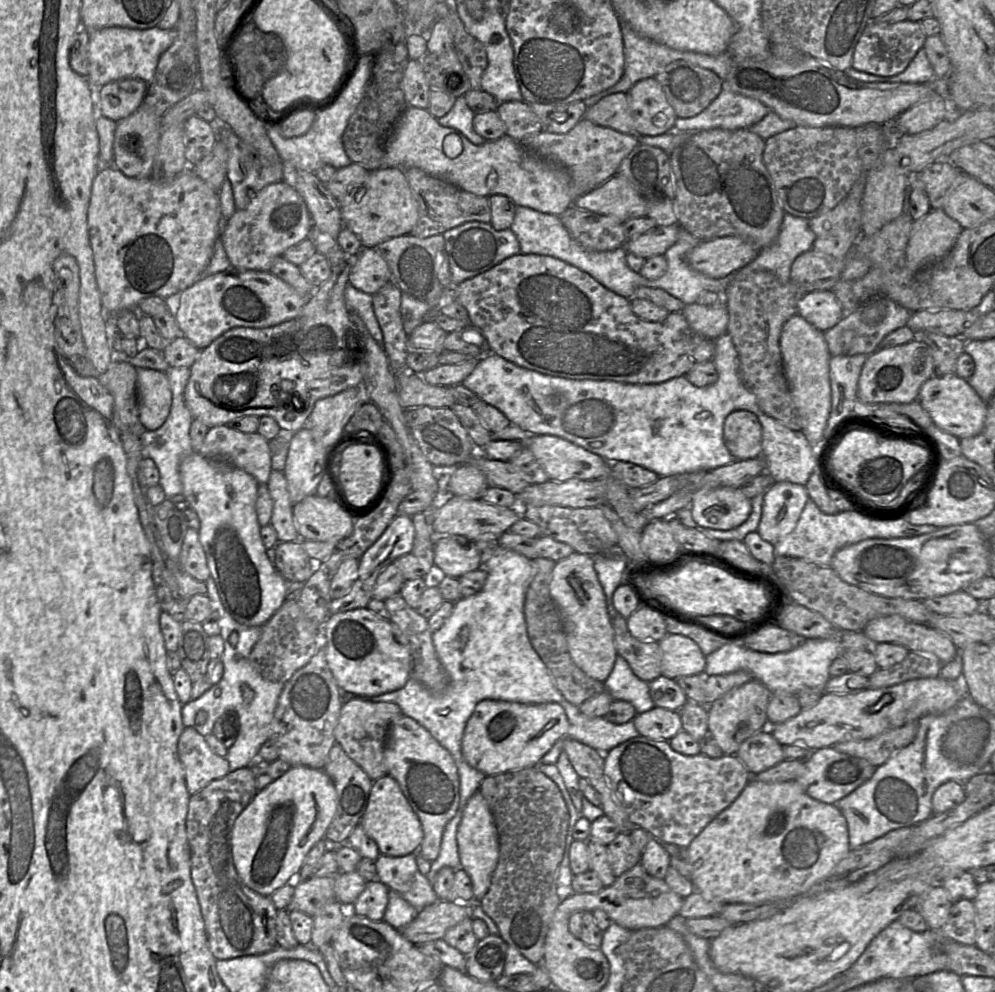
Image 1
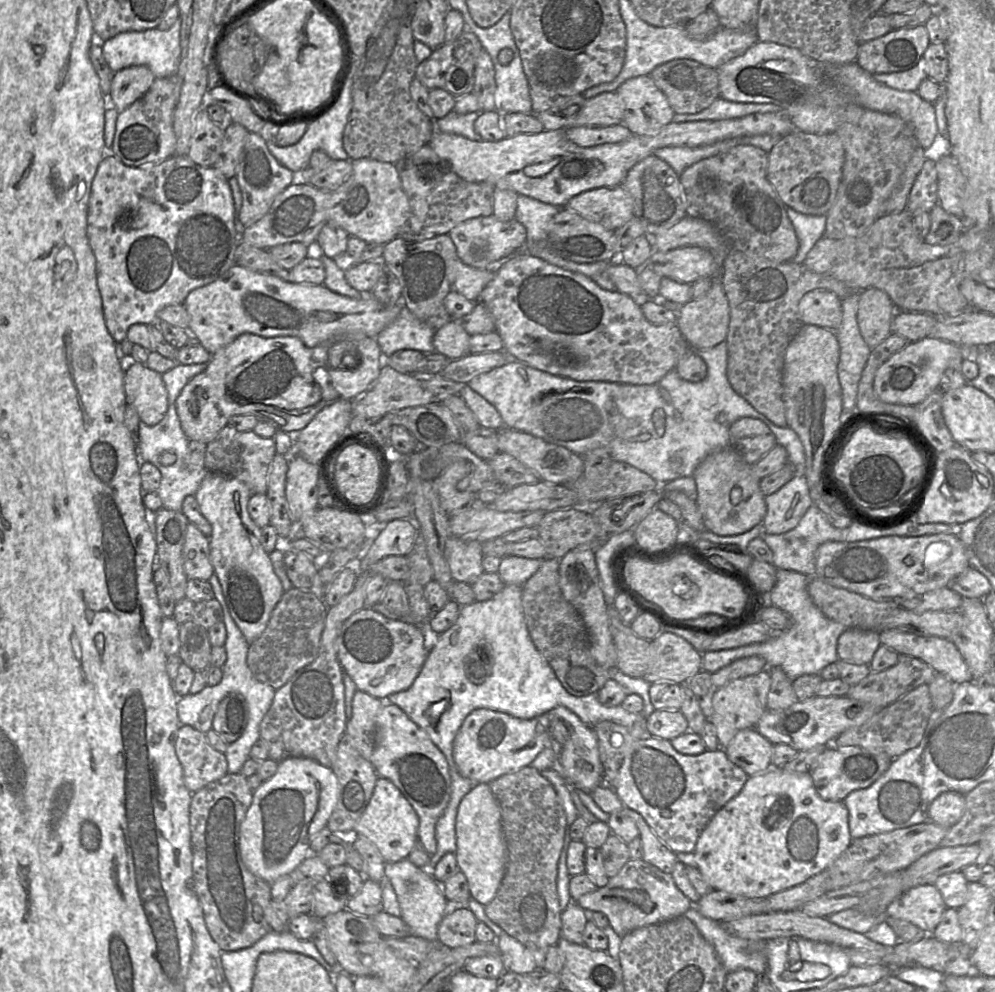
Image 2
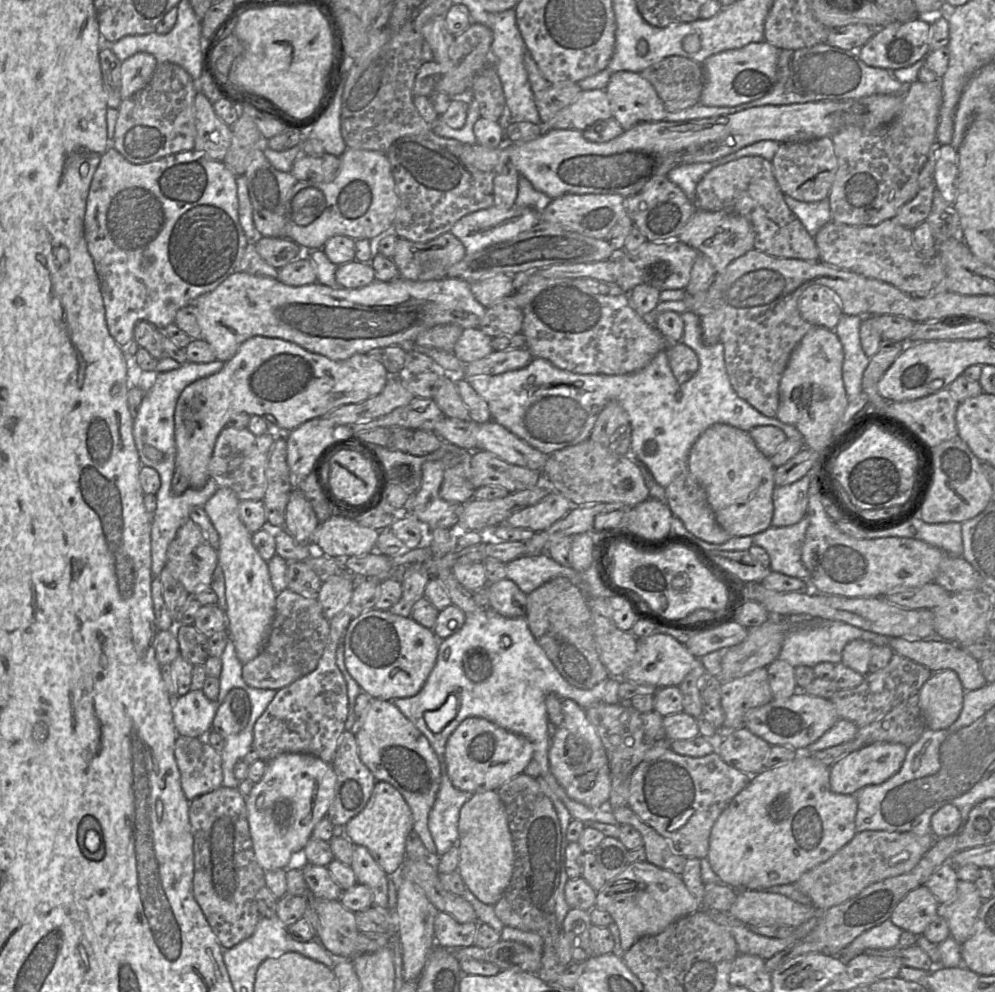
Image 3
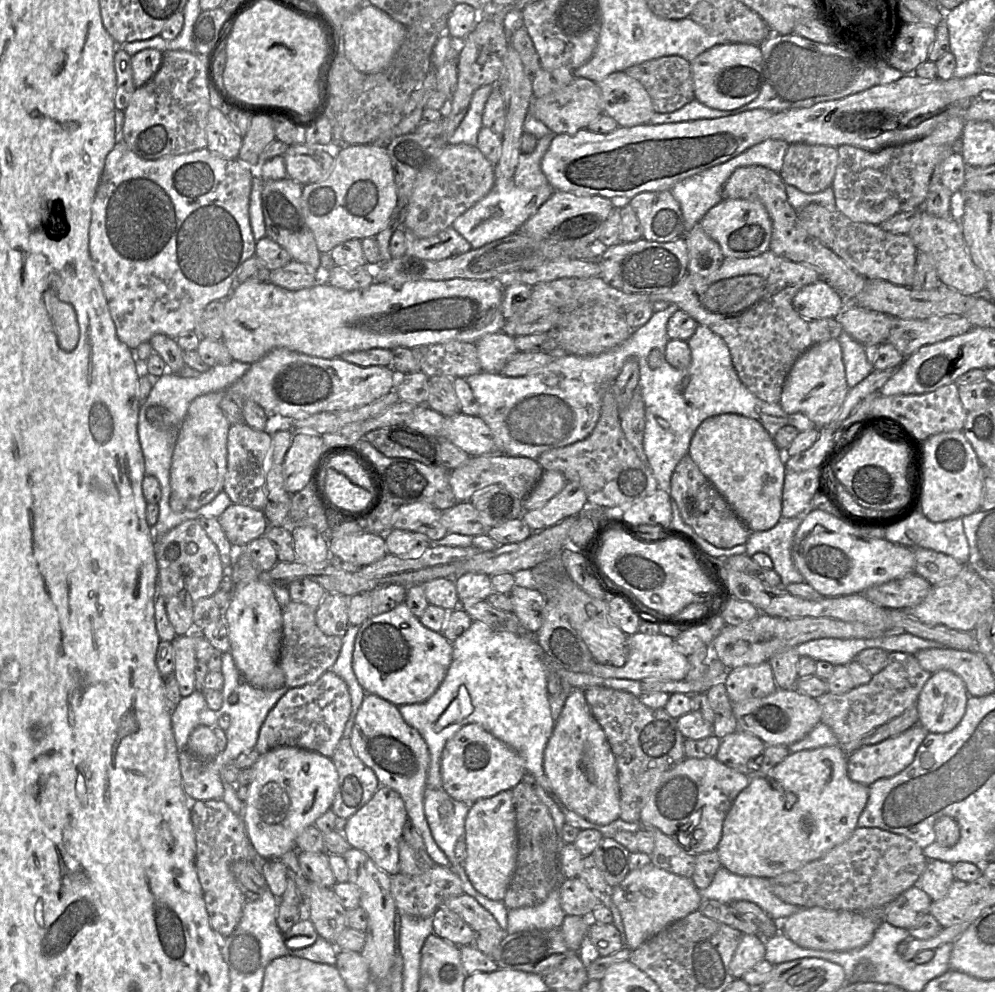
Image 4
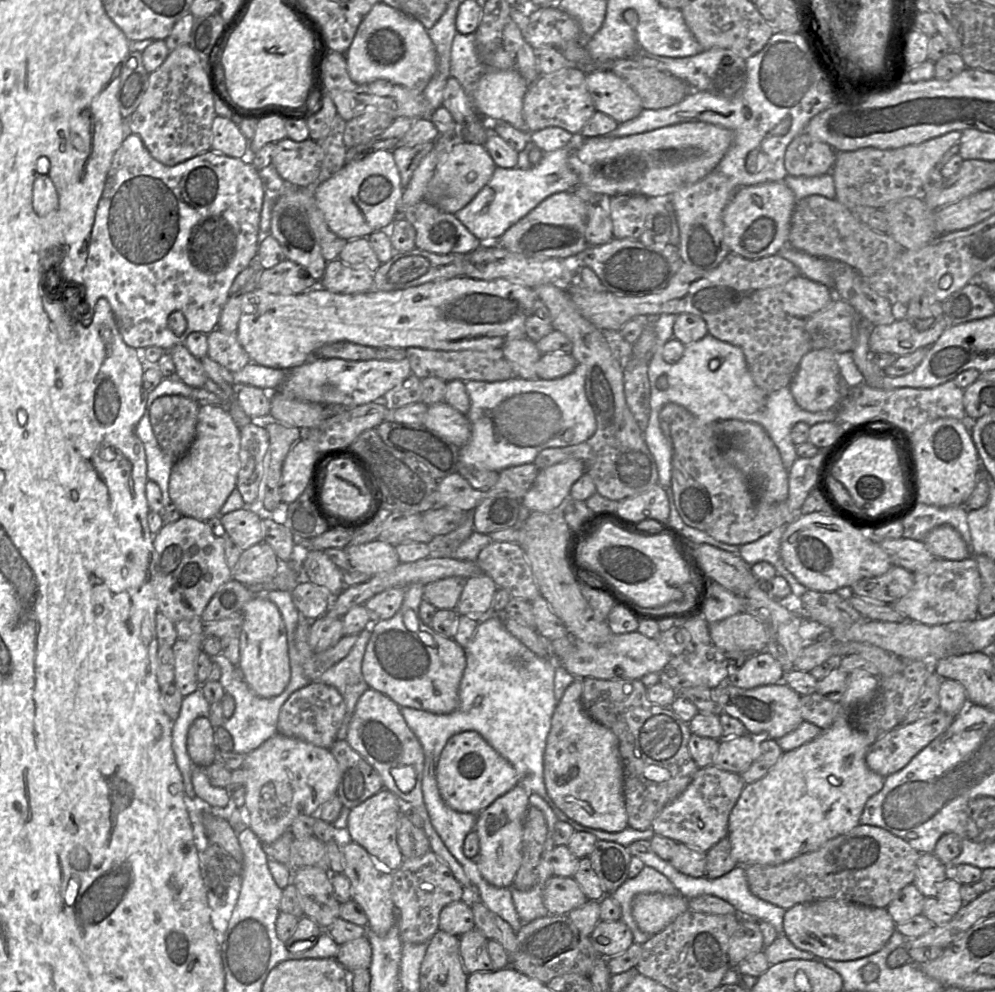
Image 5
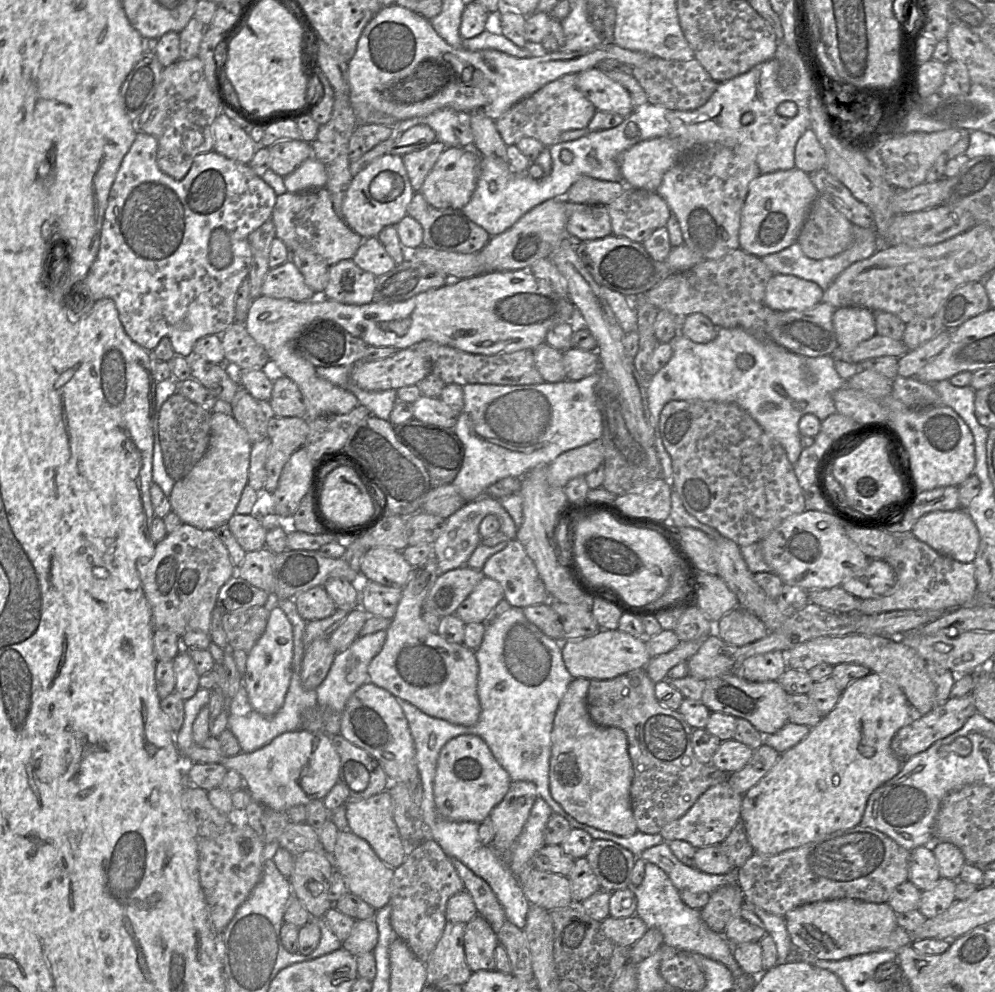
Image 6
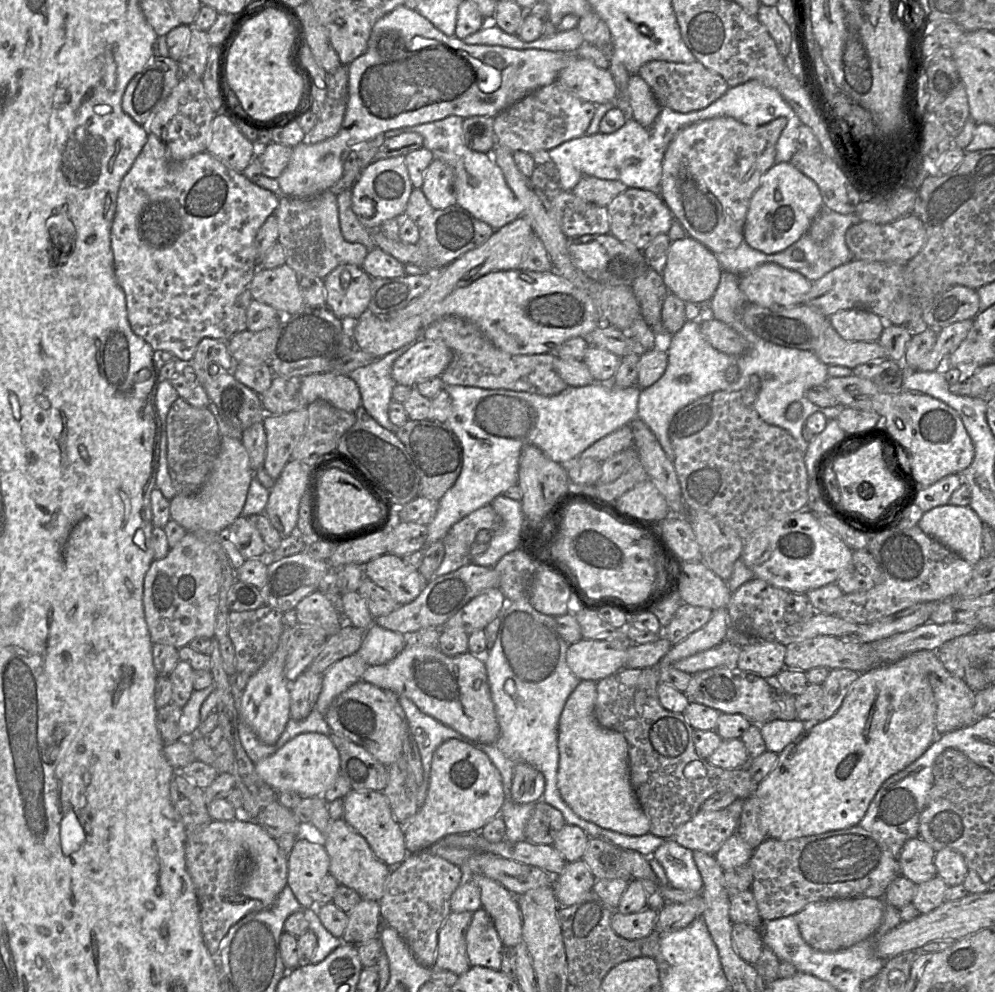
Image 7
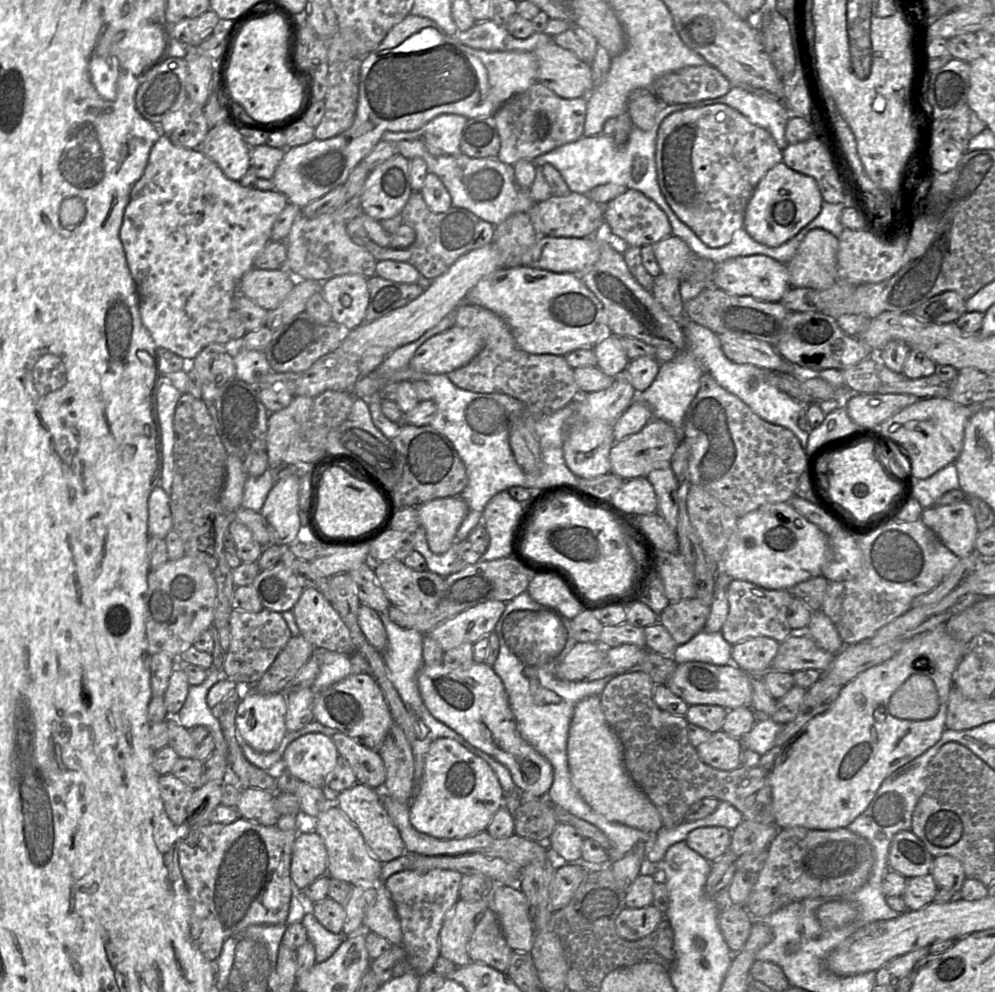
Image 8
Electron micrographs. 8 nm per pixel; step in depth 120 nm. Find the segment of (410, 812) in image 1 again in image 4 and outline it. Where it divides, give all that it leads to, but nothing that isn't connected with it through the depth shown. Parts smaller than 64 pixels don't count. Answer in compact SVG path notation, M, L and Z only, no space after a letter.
M380 786L371 800L347 819L344 836L349 845L367 854L376 866L390 876L400 872L399 842L408 820L405 804L398 792Z

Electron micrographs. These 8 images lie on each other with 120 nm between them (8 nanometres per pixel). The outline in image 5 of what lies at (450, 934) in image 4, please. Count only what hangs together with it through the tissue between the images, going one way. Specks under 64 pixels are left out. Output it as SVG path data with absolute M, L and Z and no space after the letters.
M468 898L444 907L439 916L439 930L460 937L475 928Z

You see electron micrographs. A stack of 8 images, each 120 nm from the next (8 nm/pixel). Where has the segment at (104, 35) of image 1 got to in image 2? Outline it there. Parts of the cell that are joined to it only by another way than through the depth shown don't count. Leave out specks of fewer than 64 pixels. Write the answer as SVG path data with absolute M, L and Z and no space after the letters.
M178 18L167 31L152 28L119 33L103 42L103 57L114 73L131 66L146 66L155 78L175 77L181 57L180 29L181 20Z

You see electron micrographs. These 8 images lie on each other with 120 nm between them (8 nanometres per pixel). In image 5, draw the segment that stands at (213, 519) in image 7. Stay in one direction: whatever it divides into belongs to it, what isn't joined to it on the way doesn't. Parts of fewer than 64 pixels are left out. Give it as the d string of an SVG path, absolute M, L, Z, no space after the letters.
M200 406L195 439L187 453L174 464L169 479L171 502L183 516L206 522L220 514L227 498L236 489L237 476L241 467L239 457L240 440L240 427L225 406Z

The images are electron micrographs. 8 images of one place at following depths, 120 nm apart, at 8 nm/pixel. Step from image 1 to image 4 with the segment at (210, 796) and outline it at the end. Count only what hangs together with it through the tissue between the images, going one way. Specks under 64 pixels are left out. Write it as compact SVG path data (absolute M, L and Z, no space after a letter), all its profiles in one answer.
M187 796L190 803L191 821L196 841L195 864L198 878L203 891L206 909L211 926L221 941L221 938L229 936L242 916L242 910L247 898L239 887L236 878L231 870L234 862L239 860L252 861L256 853L247 835L243 815L234 813L223 799L195 800Z

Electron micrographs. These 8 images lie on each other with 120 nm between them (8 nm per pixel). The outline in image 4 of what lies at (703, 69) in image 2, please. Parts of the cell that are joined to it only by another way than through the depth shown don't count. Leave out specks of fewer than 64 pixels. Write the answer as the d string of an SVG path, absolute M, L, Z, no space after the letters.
M680 56L649 60L625 72L644 86L655 113L671 113L695 98L690 62Z

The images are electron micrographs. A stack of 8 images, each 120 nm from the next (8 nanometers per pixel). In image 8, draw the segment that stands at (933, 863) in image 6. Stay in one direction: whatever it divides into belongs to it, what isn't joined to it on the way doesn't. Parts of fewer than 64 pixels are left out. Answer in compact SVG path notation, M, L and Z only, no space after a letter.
M911 829L896 833L890 843L889 868L906 879L930 874L933 858Z

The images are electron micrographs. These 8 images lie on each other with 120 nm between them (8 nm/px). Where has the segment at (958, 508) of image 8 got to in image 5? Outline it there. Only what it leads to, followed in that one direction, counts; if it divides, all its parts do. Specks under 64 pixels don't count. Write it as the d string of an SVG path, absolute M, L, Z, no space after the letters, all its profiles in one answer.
M949 525L934 528L923 543L935 558L959 561L972 556L959 532Z

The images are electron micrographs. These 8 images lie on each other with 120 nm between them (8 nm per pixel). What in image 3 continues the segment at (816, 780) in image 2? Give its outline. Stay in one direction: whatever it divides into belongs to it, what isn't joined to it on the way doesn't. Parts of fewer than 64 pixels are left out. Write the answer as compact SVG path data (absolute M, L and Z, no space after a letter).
M879 742L865 745L830 766L830 788L834 793L855 795L863 787L879 785L900 770L907 751L908 747L899 743Z

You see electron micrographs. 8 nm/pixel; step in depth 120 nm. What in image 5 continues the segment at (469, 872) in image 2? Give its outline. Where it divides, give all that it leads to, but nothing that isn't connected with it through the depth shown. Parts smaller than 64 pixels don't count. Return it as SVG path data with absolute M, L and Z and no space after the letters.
M516 785L477 815L474 831L479 838L479 853L471 860L477 864L483 879L497 888L510 888L520 867L524 823L529 806L528 792Z

